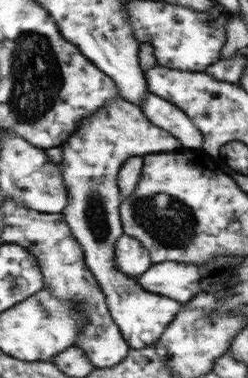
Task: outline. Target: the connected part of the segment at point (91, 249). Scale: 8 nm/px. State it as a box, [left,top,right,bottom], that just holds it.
[58,98,183,347]

